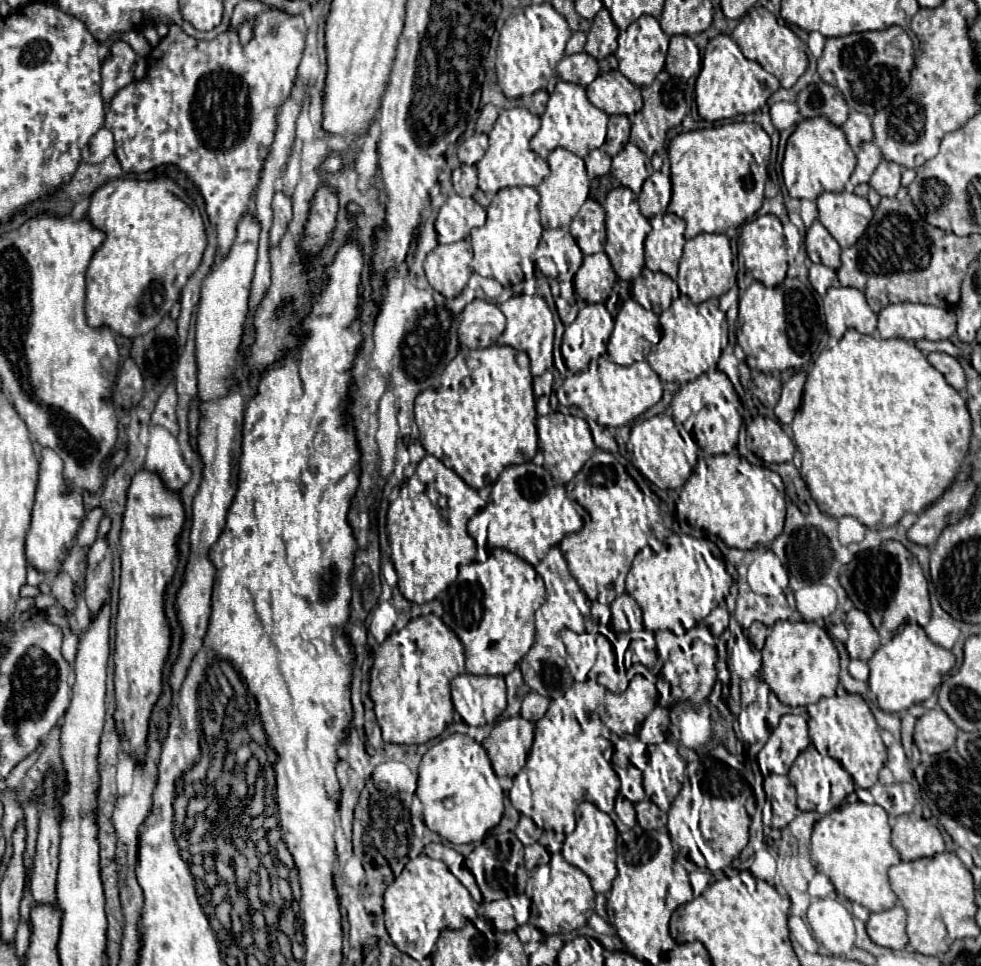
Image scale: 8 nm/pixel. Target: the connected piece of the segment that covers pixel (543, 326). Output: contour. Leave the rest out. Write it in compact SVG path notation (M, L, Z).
M515 295L501 305L503 315L507 317L507 327L499 337L501 345L511 345L513 349L525 351L531 359L531 373L541 375L553 365L553 345L555 337L554 317L543 297Z

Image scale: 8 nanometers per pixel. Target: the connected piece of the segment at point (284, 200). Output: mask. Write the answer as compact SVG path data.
M277 189L275 197L273 197L273 225L269 231L271 245L277 245L277 241L285 233L289 221L291 221L291 197L287 197L281 189Z

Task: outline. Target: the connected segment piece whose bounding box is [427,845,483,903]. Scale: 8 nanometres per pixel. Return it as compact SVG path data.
M431 845L431 847L427 847L427 851L431 851L437 859L441 859L441 861L449 867L449 871L467 887L467 891L471 893L471 897L473 897L477 903L483 901L481 891L479 891L479 887L477 887L477 883L475 883L473 873L471 873L471 871L465 867L465 863L463 863L463 855L459 855L457 851L453 851L451 847L445 847L445 845Z

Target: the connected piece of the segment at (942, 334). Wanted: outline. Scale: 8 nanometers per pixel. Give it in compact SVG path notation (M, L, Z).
M897 303L879 313L879 333L883 339L901 337L907 341L943 341L955 333L955 311L935 305Z

